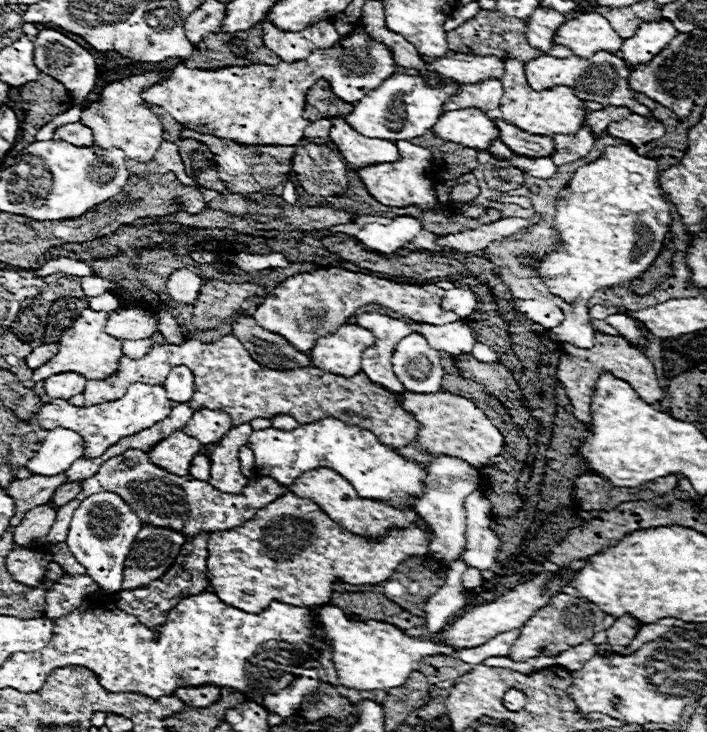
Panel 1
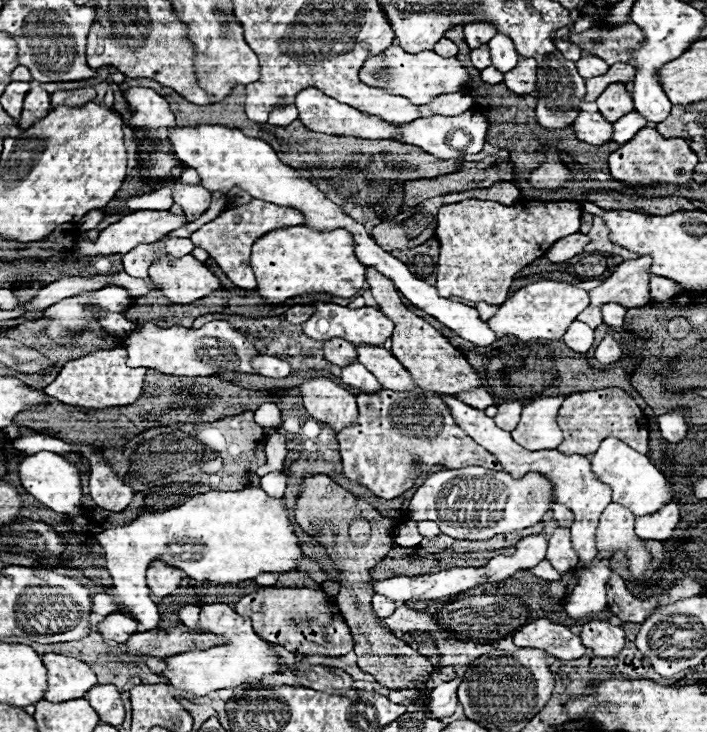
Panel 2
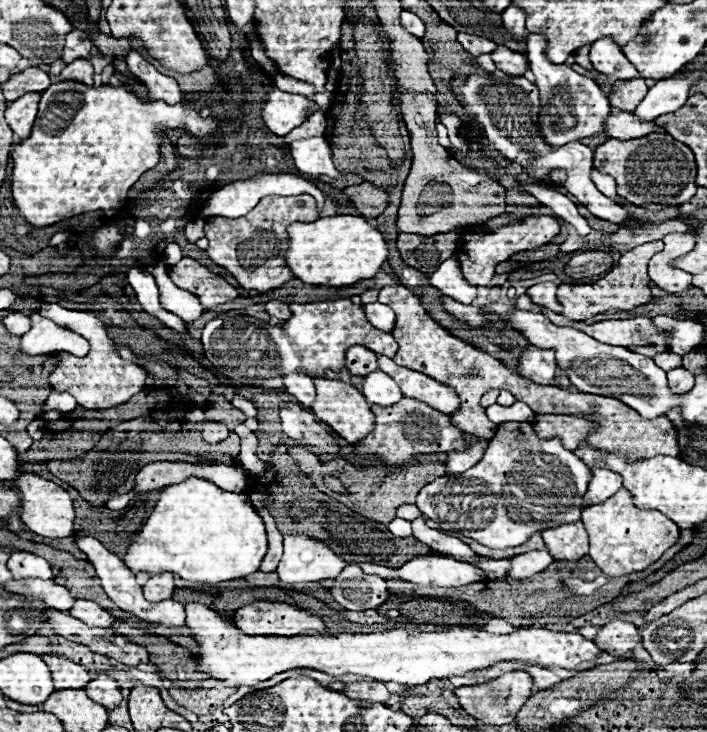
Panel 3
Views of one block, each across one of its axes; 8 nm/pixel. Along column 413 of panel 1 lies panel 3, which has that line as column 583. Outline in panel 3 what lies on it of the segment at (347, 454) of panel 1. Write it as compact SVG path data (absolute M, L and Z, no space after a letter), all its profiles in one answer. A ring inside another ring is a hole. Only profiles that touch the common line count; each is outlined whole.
M502 422L484 458L474 468L454 476L440 476L426 484L418 494L416 506L426 518L434 520L440 530L462 530L468 538L488 548L514 548L524 544L534 532L580 520L582 498L590 478L592 470L574 452L566 450L560 438L538 438L530 422ZM540 472L548 472L548 476L540 476ZM500 480L518 480L518 488L514 488L514 482L510 486ZM480 484L488 486L488 494L474 492ZM524 486L536 486L536 494L546 492L548 498L524 498L524 494L528 496ZM514 490L518 496L514 496ZM470 498L484 498L484 506L472 508Z

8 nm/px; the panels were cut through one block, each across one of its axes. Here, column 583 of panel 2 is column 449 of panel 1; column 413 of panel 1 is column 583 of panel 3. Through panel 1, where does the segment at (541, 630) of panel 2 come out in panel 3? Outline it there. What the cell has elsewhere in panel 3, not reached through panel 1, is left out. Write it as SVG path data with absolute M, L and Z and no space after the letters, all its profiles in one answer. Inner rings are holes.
M190 602L186 604L186 626L192 628L192 634L200 646L198 666L202 672L208 672L212 678L226 682L228 686L254 686L272 678L274 674L294 670L294 668L314 668L326 672L330 676L342 674L358 674L368 676L376 682L398 682L406 686L420 686L430 680L442 680L450 676L464 676L474 670L490 668L502 660L524 660L534 666L560 666L564 670L592 670L596 666L596 658L602 650L592 640L582 638L576 632L552 632L548 628L518 628L512 634L490 634L486 630L478 630L474 626L448 626L440 632L420 632L420 630L404 630L394 628L386 632L374 634L336 634L336 636L248 636L232 624L226 624L214 610L204 604Z

